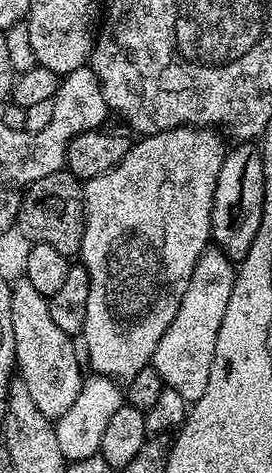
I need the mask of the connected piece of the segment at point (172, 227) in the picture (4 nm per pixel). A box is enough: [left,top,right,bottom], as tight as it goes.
[79,125,227,383]

